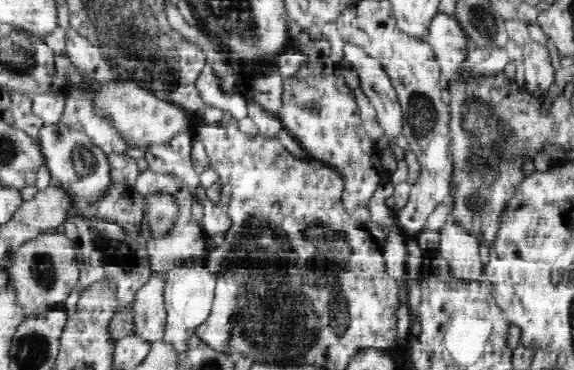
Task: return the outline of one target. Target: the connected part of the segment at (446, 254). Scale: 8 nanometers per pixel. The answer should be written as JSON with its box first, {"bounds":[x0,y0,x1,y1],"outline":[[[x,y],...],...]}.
{"bounds":[439,225,483,282],"outline":[[[449,225],[440,231],[439,257],[447,260],[452,277],[482,282],[483,261],[479,245],[477,236],[466,228]]]}

